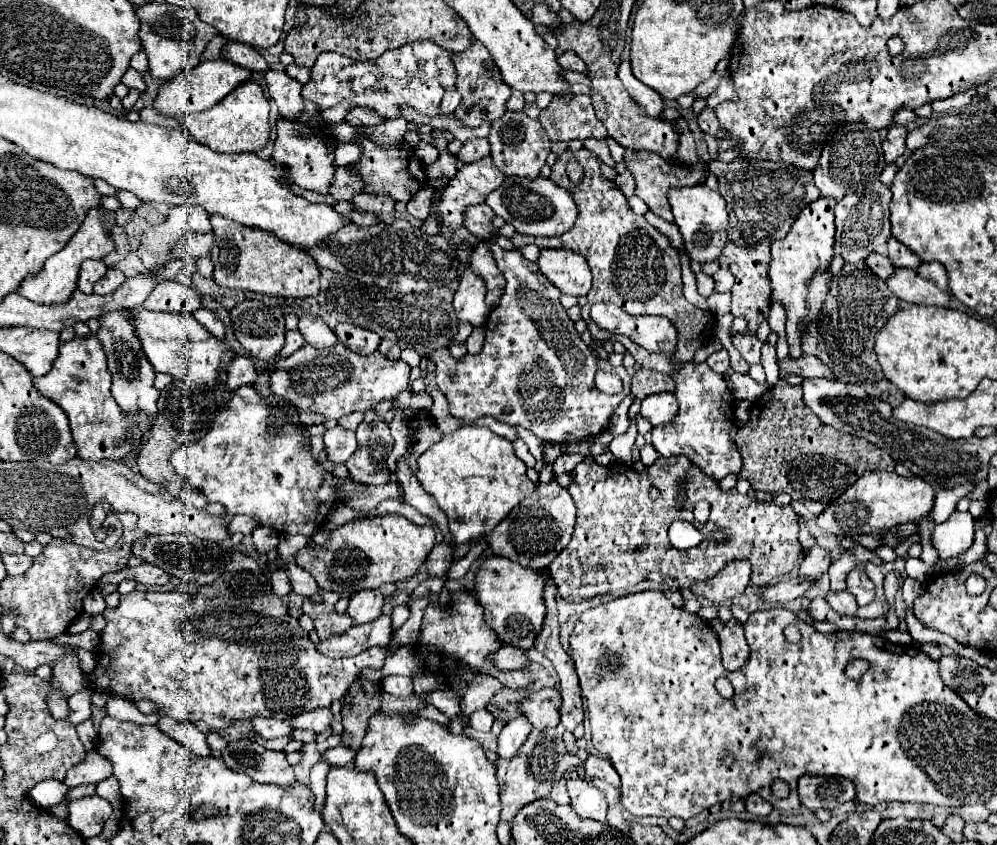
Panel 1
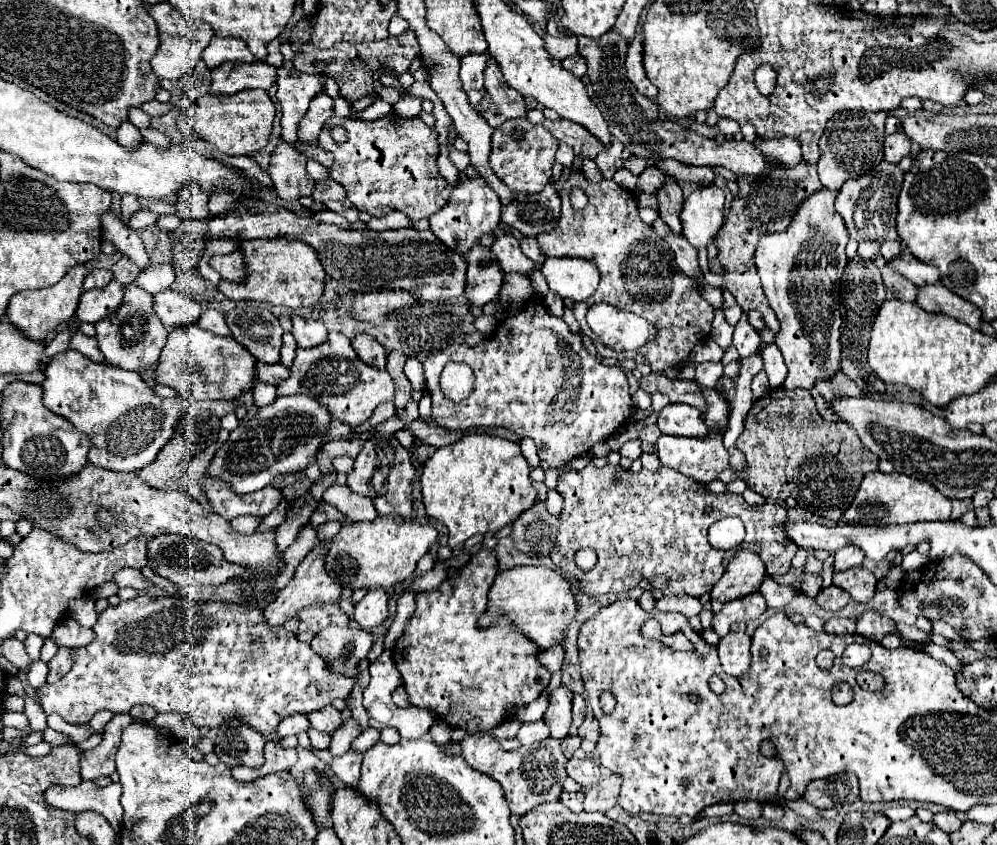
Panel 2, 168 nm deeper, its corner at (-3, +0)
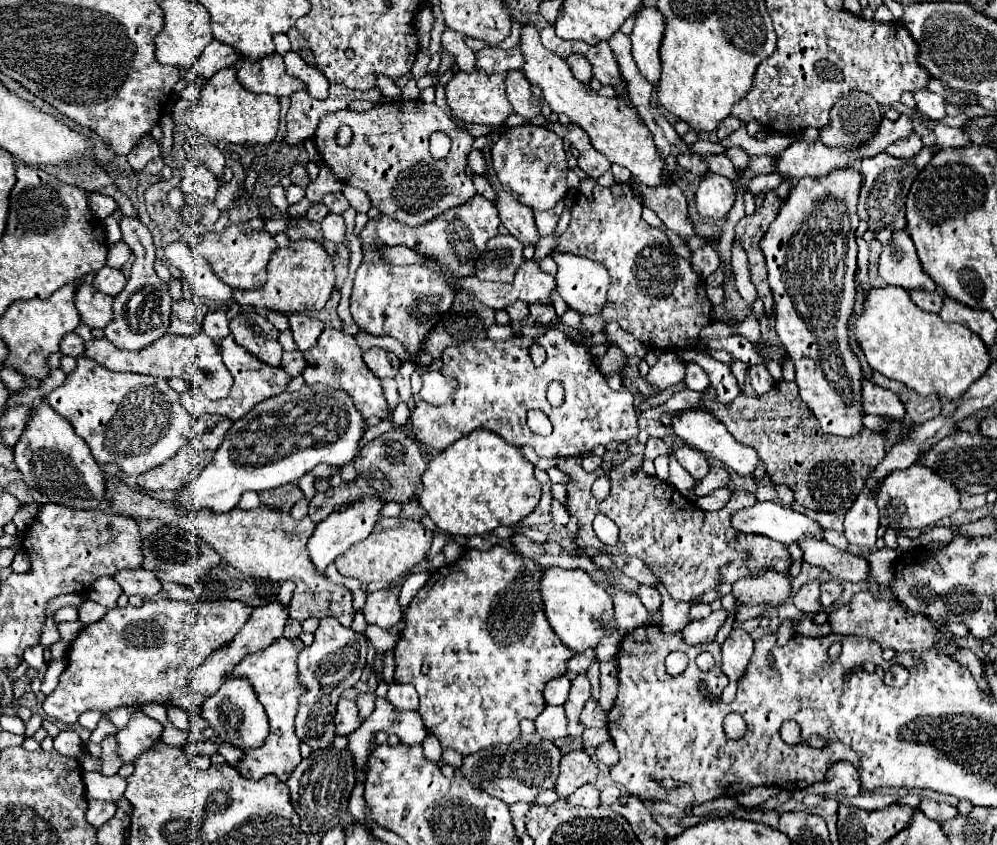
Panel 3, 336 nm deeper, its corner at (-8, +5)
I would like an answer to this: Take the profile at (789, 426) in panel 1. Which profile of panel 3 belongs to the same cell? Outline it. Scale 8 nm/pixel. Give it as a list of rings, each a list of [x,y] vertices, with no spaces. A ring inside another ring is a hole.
[[[790,381],[774,383],[768,393],[756,399],[738,395],[728,407],[716,401],[716,391],[710,387],[702,403],[712,409],[716,419],[720,419],[736,439],[760,453],[774,485],[788,485],[794,491],[794,501],[812,511],[844,515],[856,499],[860,485],[864,485],[864,477],[872,473],[876,461],[886,453],[884,439],[866,427],[850,439],[822,433],[808,405],[800,401],[798,387]]]

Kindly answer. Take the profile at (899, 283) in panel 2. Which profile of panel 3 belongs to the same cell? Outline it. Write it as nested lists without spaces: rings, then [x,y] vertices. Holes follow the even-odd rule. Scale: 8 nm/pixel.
[[[916,291],[916,293],[910,293],[910,297],[920,309],[924,309],[928,313],[940,313],[942,301],[944,301],[944,297],[940,297],[938,291],[934,291],[934,293],[920,293],[920,291]]]

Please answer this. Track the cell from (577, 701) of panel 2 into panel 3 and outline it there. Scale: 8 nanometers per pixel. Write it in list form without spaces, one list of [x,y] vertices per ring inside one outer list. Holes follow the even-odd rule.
[[[590,699],[580,715],[580,721],[586,727],[606,727],[608,725],[608,711],[602,711],[602,707],[594,699]]]

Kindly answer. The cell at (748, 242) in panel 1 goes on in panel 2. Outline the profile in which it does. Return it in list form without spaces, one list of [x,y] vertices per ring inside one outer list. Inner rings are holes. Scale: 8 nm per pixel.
[[[805,162],[797,164],[791,170],[773,164],[765,174],[759,174],[759,178],[739,176],[737,184],[739,184],[739,192],[733,198],[727,220],[717,234],[717,248],[719,248],[717,258],[727,270],[727,290],[735,296],[737,304],[743,310],[761,312],[765,324],[771,328],[773,334],[777,334],[779,322],[761,290],[761,280],[755,266],[757,242],[763,236],[771,234],[773,230],[787,230],[787,226],[791,224],[791,218],[795,216],[795,210],[803,204],[803,198],[809,198],[823,186],[817,178],[817,168]]]

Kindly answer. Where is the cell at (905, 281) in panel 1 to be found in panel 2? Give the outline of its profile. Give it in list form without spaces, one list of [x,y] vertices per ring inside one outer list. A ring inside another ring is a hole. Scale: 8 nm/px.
[[[941,282],[919,288],[915,304],[927,312],[947,314],[975,330],[981,326],[981,310],[975,304],[959,298],[955,292],[947,290],[947,286],[943,286]]]

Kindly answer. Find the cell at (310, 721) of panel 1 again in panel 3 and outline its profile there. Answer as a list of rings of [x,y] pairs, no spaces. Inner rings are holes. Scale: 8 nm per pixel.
[[[340,699],[338,711],[336,711],[336,733],[338,735],[350,735],[362,725],[362,719],[358,715],[358,705],[356,701]]]

